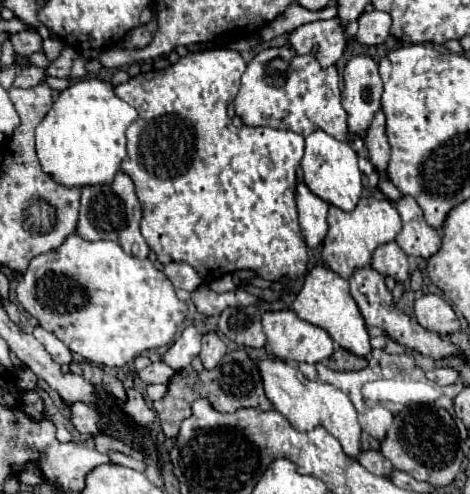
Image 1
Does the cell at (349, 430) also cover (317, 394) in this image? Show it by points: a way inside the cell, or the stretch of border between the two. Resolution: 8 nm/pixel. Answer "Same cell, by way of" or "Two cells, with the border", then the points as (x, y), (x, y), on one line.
Same cell, by way of (330, 400)

